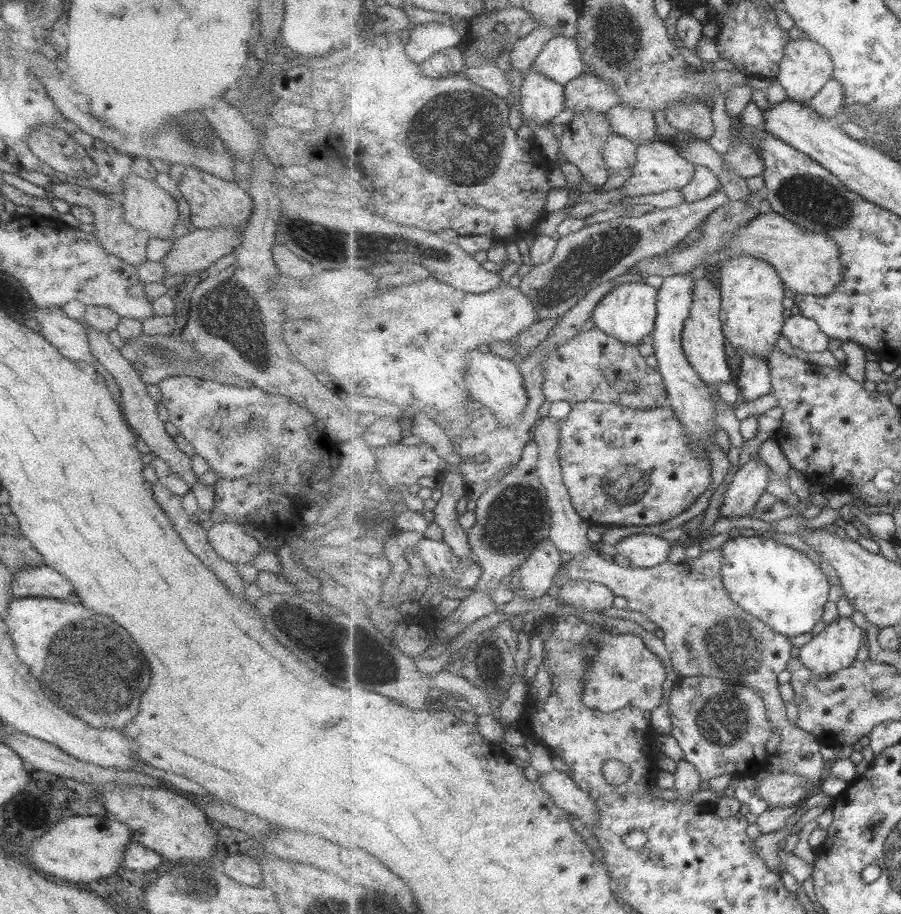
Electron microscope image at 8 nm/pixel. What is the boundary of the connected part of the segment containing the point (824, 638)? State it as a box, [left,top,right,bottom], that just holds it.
[800,617,865,677]

